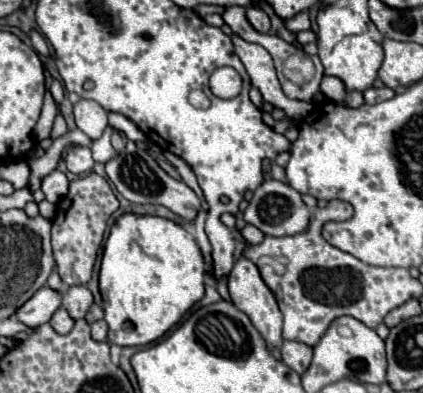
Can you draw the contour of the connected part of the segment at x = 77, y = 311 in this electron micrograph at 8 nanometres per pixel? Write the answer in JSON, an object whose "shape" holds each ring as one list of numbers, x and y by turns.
{"shape":[[70,286,62,294,62,308,74,318,80,320,86,316,92,306,92,292,86,286]]}

